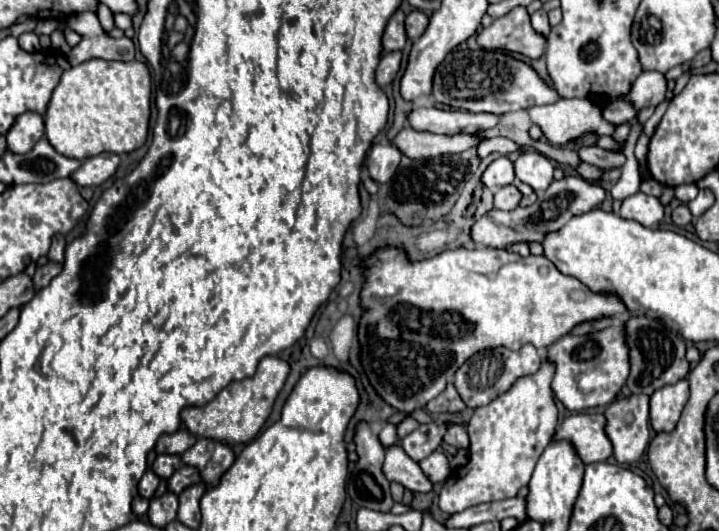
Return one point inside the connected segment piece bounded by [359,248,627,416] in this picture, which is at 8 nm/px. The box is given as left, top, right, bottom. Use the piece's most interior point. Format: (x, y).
(461, 301)

